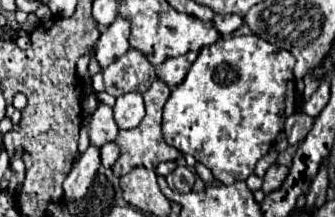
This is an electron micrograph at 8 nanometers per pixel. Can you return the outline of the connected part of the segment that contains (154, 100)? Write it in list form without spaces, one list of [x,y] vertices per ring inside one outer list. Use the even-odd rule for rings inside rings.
[[[154,80],[152,86],[150,86],[150,90],[144,92],[144,104],[146,104],[146,116],[144,116],[144,120],[136,128],[132,128],[132,130],[120,130],[120,134],[118,134],[116,144],[120,148],[120,158],[112,166],[112,170],[114,170],[116,176],[128,174],[136,166],[146,166],[146,168],[154,170],[160,162],[177,161],[183,157],[183,154],[180,154],[176,148],[168,146],[166,140],[162,138],[162,108],[164,108],[168,96],[170,96],[170,88],[162,80]]]

